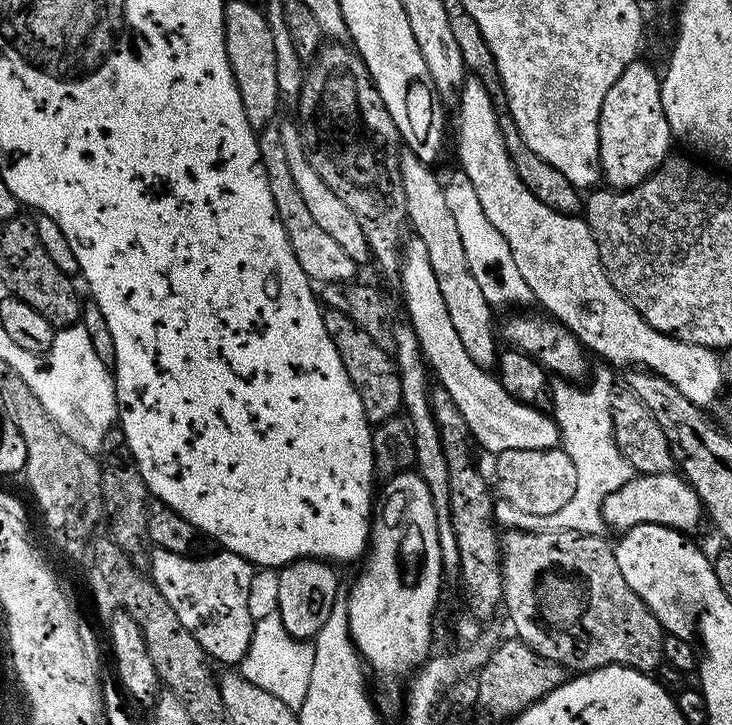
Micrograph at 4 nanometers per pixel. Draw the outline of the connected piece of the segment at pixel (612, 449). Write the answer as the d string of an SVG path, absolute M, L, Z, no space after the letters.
M600 366L604 368L600 368L596 373L593 371L591 373L590 379L587 381L588 388L580 388L584 386L577 386L572 382L560 382L560 385L553 387L551 389L552 393L552 402L550 405L551 415L554 417L556 425L560 428L560 438L562 441L562 447L564 452L570 458L570 462L574 462L574 474L578 474L578 486L574 490L574 498L570 498L570 502L566 502L566 506L562 506L562 510L558 510L554 514L550 514L546 518L546 528L549 532L560 532L563 528L566 530L570 530L571 532L581 532L582 534L590 534L591 536L604 536L606 532L606 525L604 522L604 515L602 514L602 506L604 505L604 500L610 494L614 494L614 490L618 490L625 484L626 481L633 478L634 473L632 470L632 463L618 450L618 446L616 445L616 439L614 438L614 430L612 429L612 393L614 391L614 385L612 385L612 372L613 369L608 366Z

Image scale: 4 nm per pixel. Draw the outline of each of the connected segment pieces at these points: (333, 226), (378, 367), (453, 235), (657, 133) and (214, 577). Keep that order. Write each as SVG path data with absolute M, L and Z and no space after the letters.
M281 123L279 130L282 134L282 146L286 146L286 162L290 166L290 175L294 177L294 182L298 185L298 191L302 194L302 199L306 201L306 207L310 210L314 222L318 222L318 227L325 234L330 234L330 238L334 238L338 246L342 246L344 253L356 265L364 266L364 263L369 263L368 243L362 234L362 226L358 226L358 218L354 218L354 210L350 210L350 206L346 206L346 202L342 202L342 198L338 198L338 194L334 194L334 190L330 190L330 186L322 182L322 178L318 178L318 170L310 166L299 127L295 123Z
M333 308L324 312L324 325L326 326L326 334L330 334L330 342L334 342L334 350L338 350L338 358L342 358L342 366L346 366L346 374L350 374L350 382L354 386L354 390L358 390L358 398L362 398L362 410L366 414L369 424L375 426L386 422L390 417L397 415L402 408L402 384L399 381L399 372L396 369L396 361L386 350L382 350L378 346L378 342L374 342L374 338L370 338L370 334L366 334L366 330L362 330L362 326L358 326L354 322L350 322L350 318L346 318L346 314L342 314Z
M404 150L400 153L400 173L402 186L406 190L406 206L411 231L426 245L430 257L430 267L434 270L434 278L438 278L438 290L442 290L442 299L446 301L446 310L450 310L450 319L454 322L454 330L458 330L458 338L462 338L462 346L466 346L466 354L478 362L478 366L491 369L498 359L496 336L498 340L498 324L492 321L493 305L486 302L482 294L482 286L478 286L474 274L470 274L470 262L466 262L466 250L462 247L462 238L458 234L458 225L454 222L454 214L450 214L450 206L446 206L444 184L436 181L433 169L419 160L414 153Z
M637 58L628 64L618 82L606 90L606 98L602 98L602 114L598 126L600 175L607 187L617 190L633 188L646 180L669 158L668 147L674 144L672 131L662 110L661 77L642 61Z
M161 548L151 553L150 575L162 598L170 602L182 626L198 638L198 646L217 665L239 665L250 650L254 621L250 618L246 594L250 594L253 571L254 565L249 560L223 550L199 558L170 554L170 550Z

